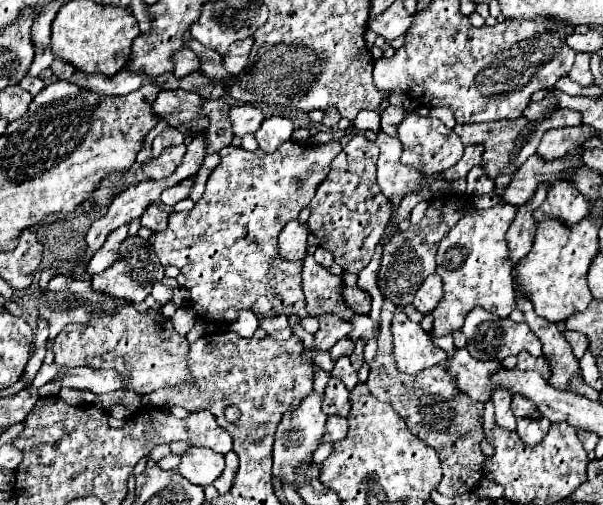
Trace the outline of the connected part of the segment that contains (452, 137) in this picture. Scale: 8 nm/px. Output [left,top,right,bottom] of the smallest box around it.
[397,113,465,173]

